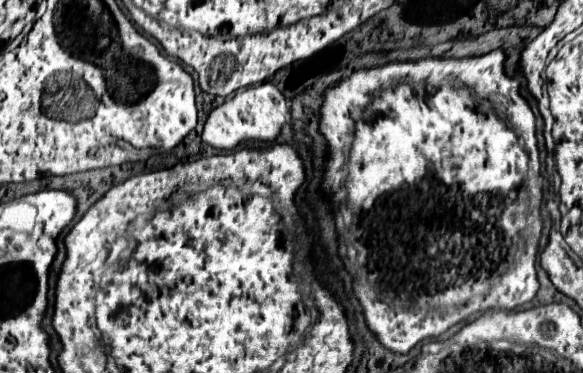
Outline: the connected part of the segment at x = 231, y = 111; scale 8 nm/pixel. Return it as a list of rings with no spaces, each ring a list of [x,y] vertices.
[[[262,82],[250,88],[238,90],[230,100],[214,108],[204,124],[202,140],[220,150],[232,150],[238,144],[248,140],[268,142],[280,134],[282,126],[286,124],[286,116],[288,116],[288,102],[284,94],[274,84]]]

